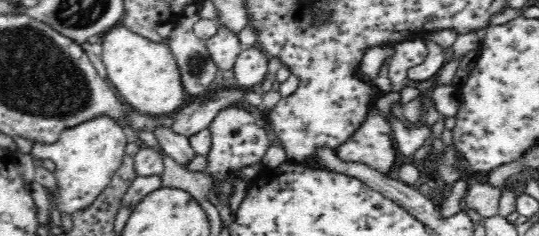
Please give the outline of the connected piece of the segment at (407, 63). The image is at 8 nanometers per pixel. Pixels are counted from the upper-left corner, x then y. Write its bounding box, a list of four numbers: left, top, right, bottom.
[388,38,429,92]

